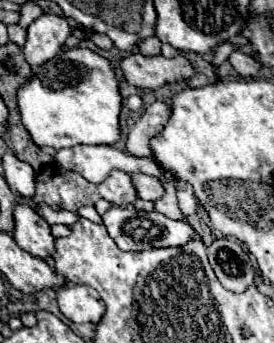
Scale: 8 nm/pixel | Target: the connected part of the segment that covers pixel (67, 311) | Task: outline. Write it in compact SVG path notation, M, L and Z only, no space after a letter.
M65 285L57 289L61 313L73 323L99 323L105 313L105 303L99 293L87 285Z

